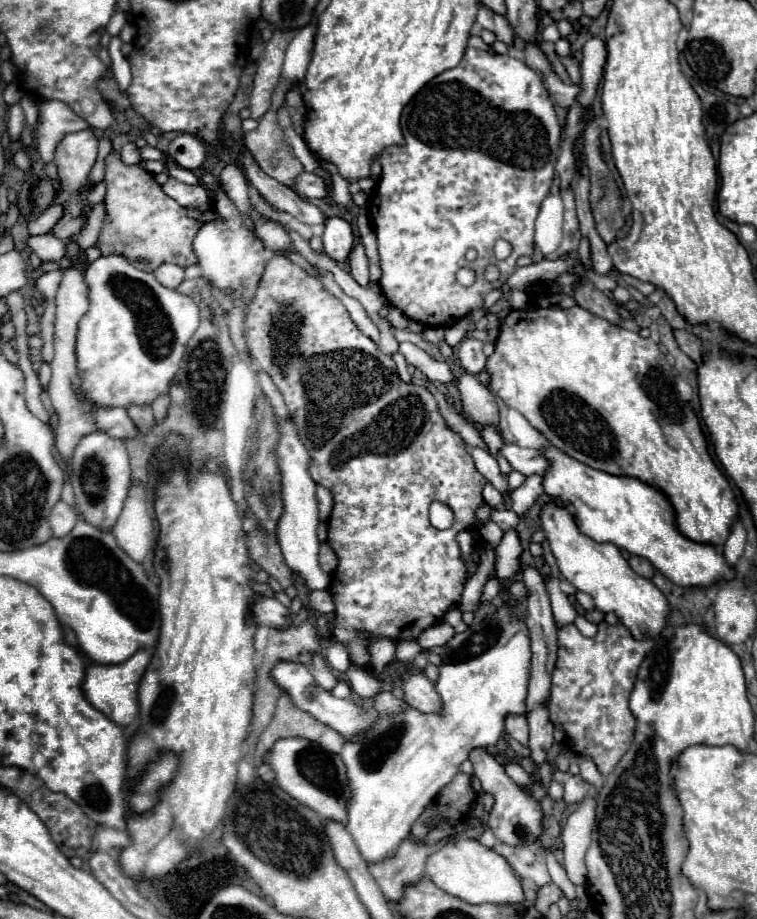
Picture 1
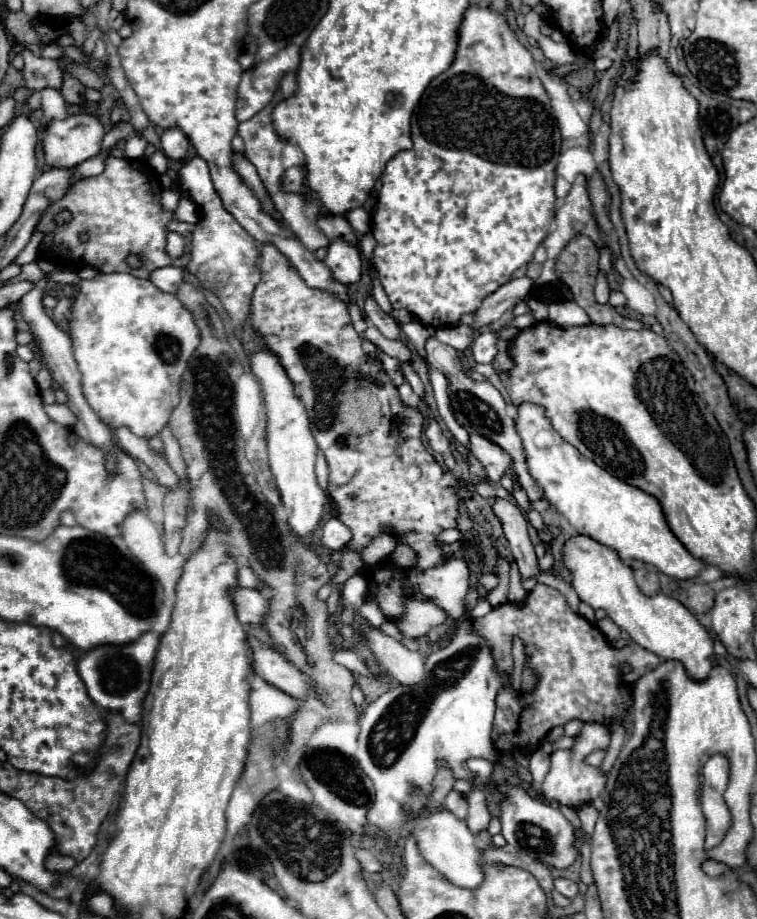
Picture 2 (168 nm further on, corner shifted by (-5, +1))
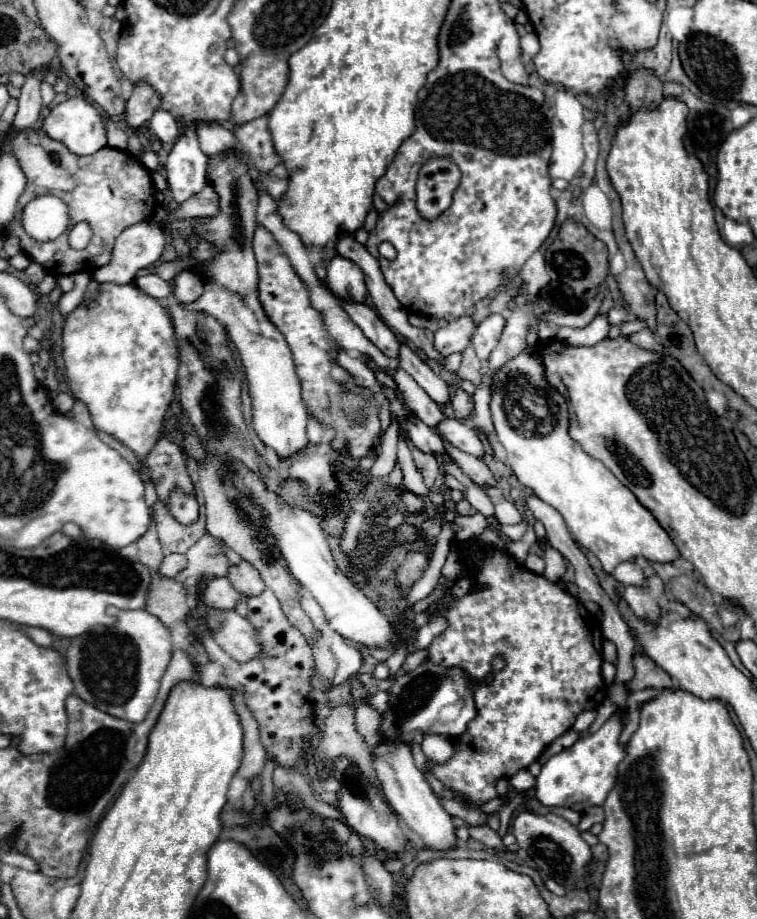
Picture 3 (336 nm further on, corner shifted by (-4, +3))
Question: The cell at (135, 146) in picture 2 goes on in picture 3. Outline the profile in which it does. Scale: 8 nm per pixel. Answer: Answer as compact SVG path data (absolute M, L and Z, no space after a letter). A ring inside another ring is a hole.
M107 119L105 123L107 123L107 141L109 141L109 147L119 149L119 151L127 151L129 135L123 129L119 129L111 119Z

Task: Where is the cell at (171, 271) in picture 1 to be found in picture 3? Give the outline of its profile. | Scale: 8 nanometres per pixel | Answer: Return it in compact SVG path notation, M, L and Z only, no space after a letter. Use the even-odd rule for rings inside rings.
M157 273L139 275L139 277L135 279L135 285L137 285L139 289L143 289L145 293L149 293L151 297L157 297L157 299L165 299L165 297L169 297L169 295L173 293L171 283L165 281L165 279L161 279Z

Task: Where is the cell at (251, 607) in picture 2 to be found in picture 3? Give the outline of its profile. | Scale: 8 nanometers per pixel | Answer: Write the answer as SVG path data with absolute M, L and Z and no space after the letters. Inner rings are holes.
M227 577L211 579L203 593L203 603L213 609L233 611L233 609L237 609L237 603L241 603L241 601L247 601L247 597L243 593L239 593Z

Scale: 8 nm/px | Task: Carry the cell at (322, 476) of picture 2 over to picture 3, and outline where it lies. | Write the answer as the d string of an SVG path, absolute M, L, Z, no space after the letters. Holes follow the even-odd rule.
M311 419L309 427L307 427L307 437L309 437L309 441L311 441L313 445L323 443L323 427L321 427L315 419Z

